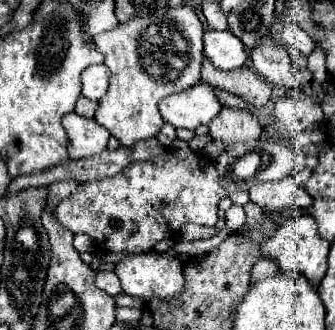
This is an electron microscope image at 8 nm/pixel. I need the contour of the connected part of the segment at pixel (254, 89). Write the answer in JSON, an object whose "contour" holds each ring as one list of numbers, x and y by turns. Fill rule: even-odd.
{"contour":[[205,58,201,66,201,80,215,88,227,90,235,96,241,96,249,106,255,106,255,108,265,106,267,100,271,98,271,86,261,76,251,72,249,66,231,70,231,72,223,72,215,68,211,60]]}

